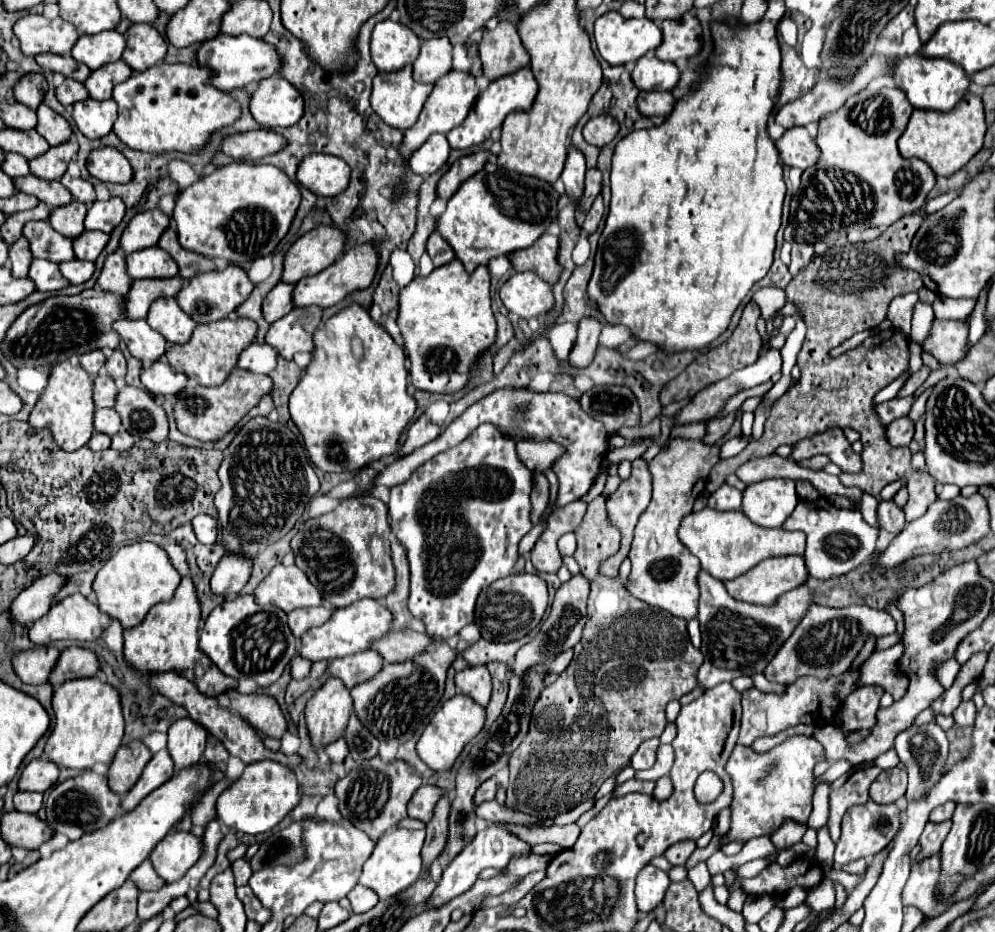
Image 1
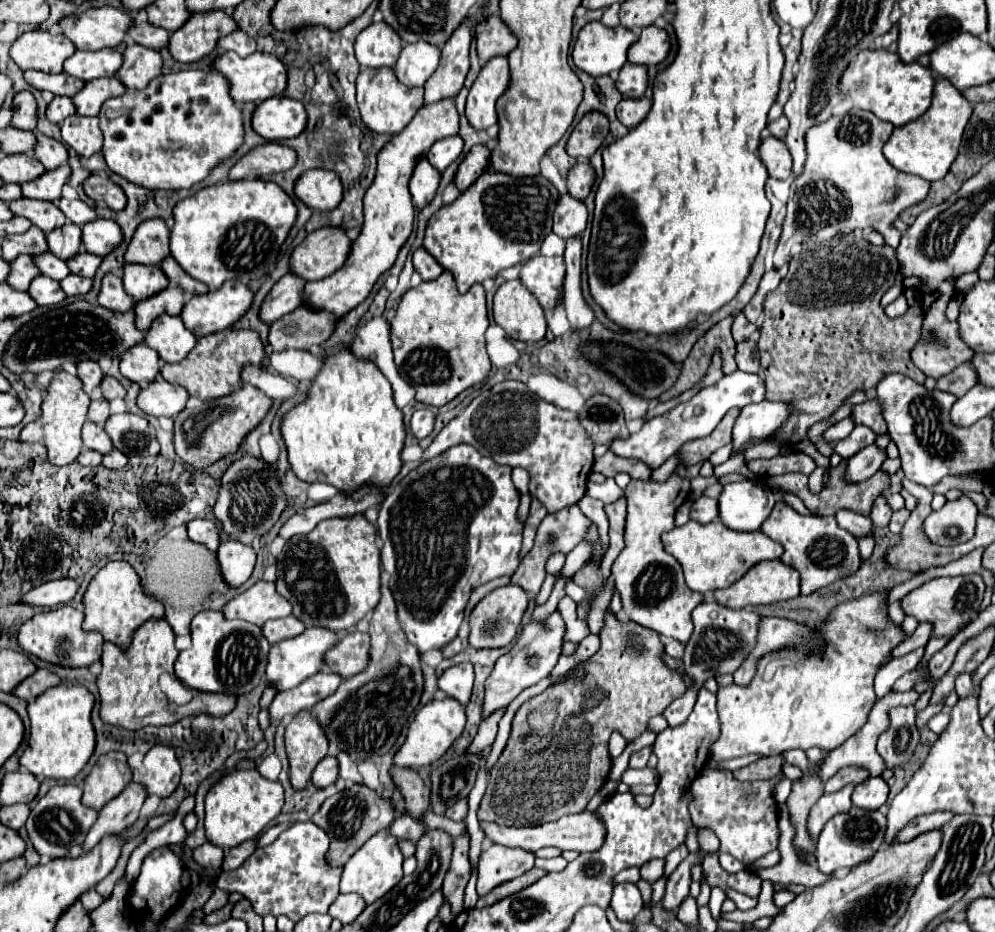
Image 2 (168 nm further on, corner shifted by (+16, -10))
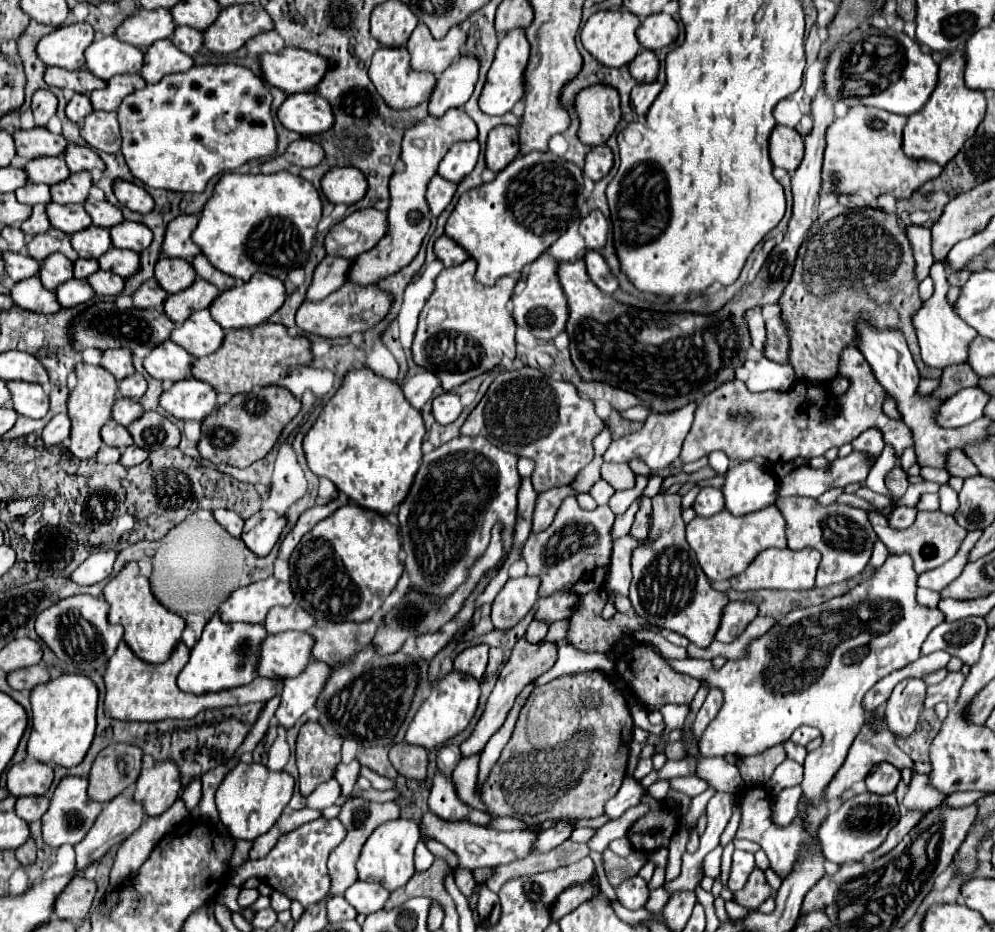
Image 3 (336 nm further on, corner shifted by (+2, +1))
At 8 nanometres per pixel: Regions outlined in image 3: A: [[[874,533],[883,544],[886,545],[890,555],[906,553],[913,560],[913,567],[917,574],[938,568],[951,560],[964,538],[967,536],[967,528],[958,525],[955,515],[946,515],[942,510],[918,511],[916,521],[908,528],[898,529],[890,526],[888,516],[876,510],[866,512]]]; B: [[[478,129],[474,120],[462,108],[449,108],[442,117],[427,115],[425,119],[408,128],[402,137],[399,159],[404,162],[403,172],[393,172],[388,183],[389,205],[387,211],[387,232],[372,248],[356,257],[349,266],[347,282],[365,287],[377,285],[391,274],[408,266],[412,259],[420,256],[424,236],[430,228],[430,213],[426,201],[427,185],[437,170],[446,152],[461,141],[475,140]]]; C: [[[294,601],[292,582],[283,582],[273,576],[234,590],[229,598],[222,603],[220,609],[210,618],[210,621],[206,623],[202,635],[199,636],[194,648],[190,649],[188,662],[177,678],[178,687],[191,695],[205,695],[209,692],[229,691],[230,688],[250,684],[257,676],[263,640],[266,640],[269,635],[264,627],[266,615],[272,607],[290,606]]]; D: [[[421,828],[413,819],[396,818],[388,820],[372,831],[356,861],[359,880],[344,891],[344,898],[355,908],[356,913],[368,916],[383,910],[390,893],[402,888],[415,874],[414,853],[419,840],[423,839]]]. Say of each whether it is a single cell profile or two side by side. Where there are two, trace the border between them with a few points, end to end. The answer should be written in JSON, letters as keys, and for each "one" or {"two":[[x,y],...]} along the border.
{"A":"one","B":"one","C":{"two":[[218,611],[219,616],[226,622],[263,623]]},"D":{"two":[[359,880],[380,883],[391,892]]}}

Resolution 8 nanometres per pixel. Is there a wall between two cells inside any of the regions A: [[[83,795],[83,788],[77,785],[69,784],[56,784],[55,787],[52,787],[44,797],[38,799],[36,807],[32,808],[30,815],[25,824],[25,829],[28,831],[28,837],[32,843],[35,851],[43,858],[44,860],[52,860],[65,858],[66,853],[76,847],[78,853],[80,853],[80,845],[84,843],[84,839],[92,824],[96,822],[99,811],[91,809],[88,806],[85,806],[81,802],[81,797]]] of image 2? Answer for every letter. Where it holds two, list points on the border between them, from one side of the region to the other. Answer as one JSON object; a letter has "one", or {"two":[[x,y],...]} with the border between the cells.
{"A":"one"}

